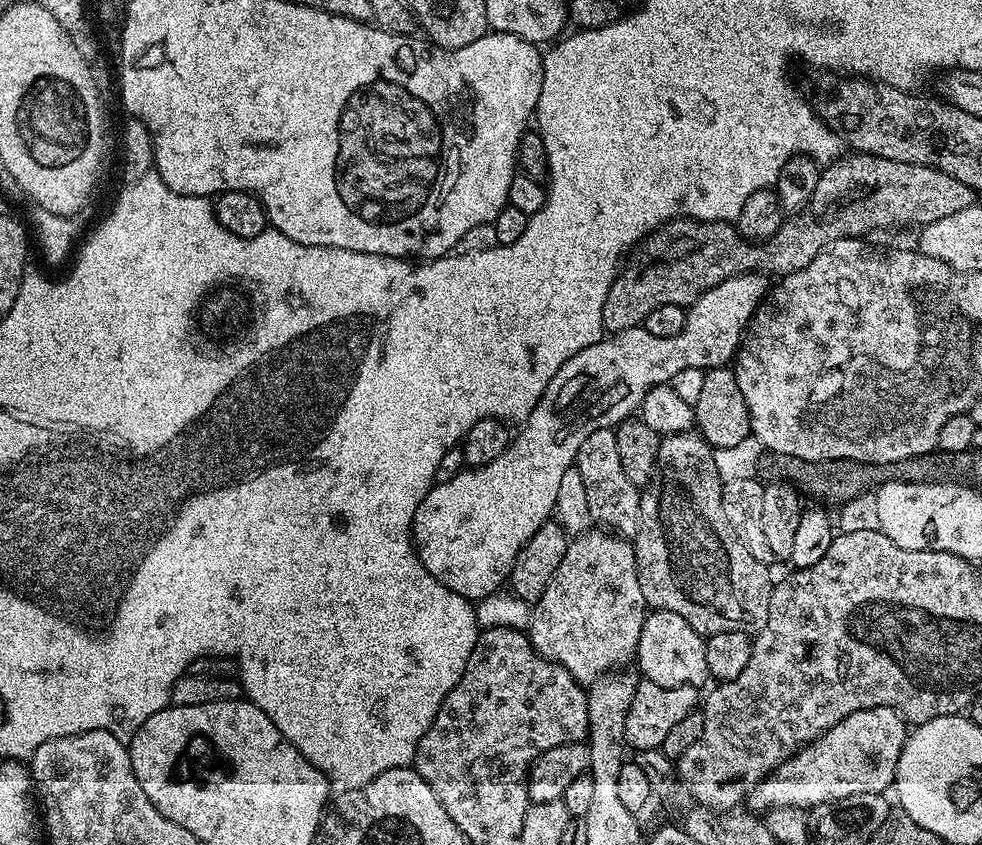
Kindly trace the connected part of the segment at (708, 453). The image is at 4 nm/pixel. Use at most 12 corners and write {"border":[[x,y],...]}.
{"border":[[661,439],[634,537],[649,609],[755,634],[774,576],[712,445]]}

